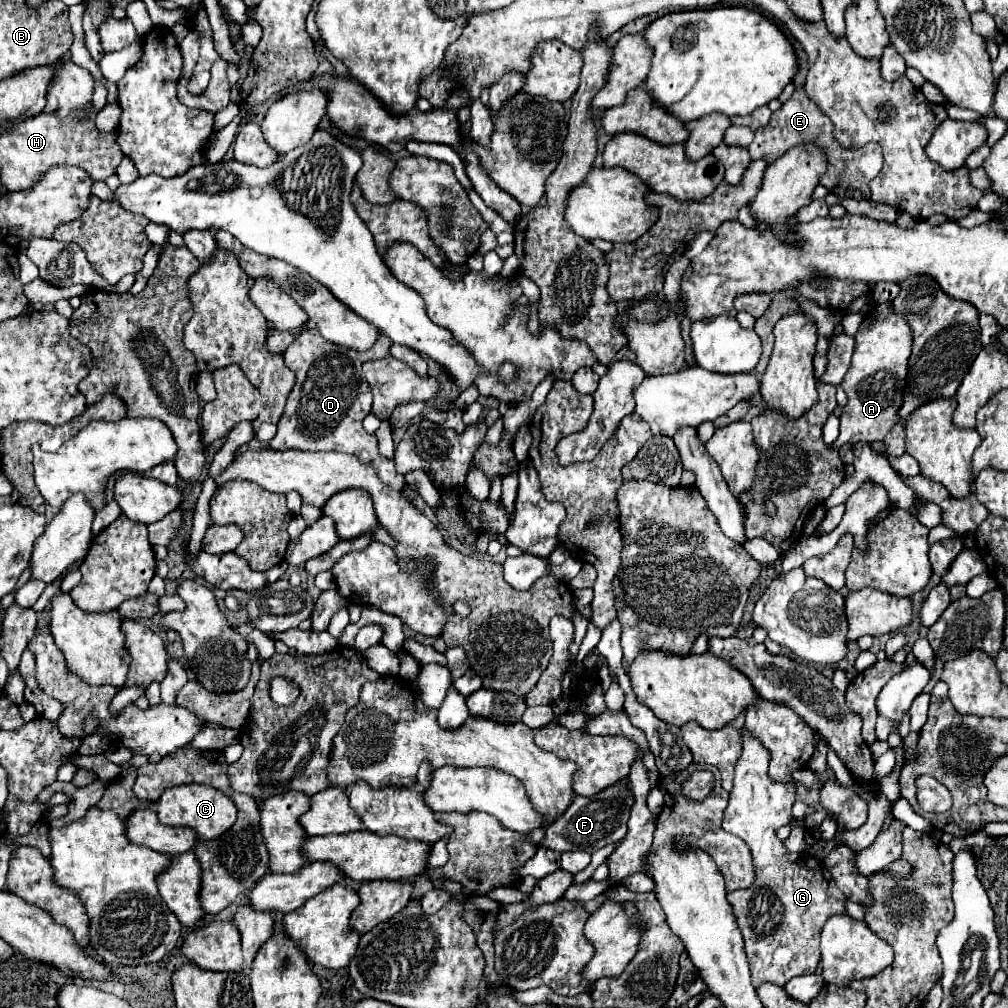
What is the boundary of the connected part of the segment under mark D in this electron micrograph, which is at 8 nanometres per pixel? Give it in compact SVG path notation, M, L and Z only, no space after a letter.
M310 327L306 329L284 353L288 369L296 373L296 385L288 395L284 413L278 421L278 431L274 439L268 441L268 449L300 449L300 451L336 451L356 455L362 463L372 465L378 479L390 485L392 489L404 487L404 477L394 471L390 461L378 455L378 441L374 435L366 433L362 427L364 417L372 407L372 393L362 375L362 363L382 359L390 353L392 341L380 335L376 345L370 351L358 353L354 349L338 347L322 339L320 331Z

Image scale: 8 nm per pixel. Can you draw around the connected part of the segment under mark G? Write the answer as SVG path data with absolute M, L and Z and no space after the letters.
M742 731L744 735L744 751L742 757L736 763L736 773L734 773L734 787L730 791L730 801L724 811L724 821L722 829L744 839L748 849L752 851L752 865L756 869L756 881L748 889L738 889L728 893L728 903L734 909L738 927L744 937L744 949L748 955L750 971L752 971L752 985L760 987L762 983L774 983L774 985L784 985L796 975L810 975L818 971L820 963L820 929L826 923L830 915L844 913L844 901L846 897L840 893L836 883L832 881L832 875L828 873L826 865L808 855L808 853L788 853L782 843L776 839L776 829L782 825L788 825L792 819L792 803L796 795L796 785L784 785L784 783L772 783L768 779L768 761L770 753L762 747L762 743Z

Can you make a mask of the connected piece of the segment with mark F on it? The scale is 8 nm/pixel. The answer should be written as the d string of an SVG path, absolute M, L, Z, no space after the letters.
M612 785L592 797L576 795L572 805L564 811L564 815L546 827L546 835L540 845L546 849L556 849L558 853L562 851L594 853L600 847L614 843L626 835L626 821L632 805L634 797L628 797L628 789L624 785Z

